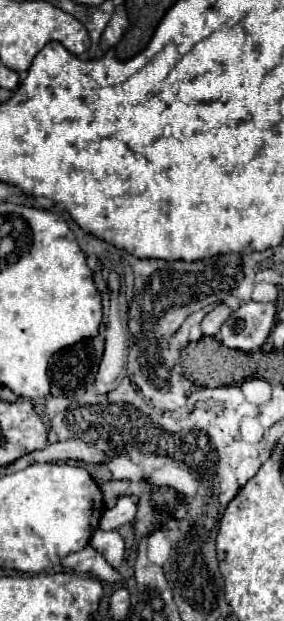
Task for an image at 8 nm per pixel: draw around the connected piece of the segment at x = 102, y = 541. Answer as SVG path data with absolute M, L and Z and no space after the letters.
M97 530L91 536L89 546L95 548L99 554L103 554L107 564L111 564L113 568L119 568L125 558L125 544L123 544L123 538L119 536L117 530L109 530L109 532Z

